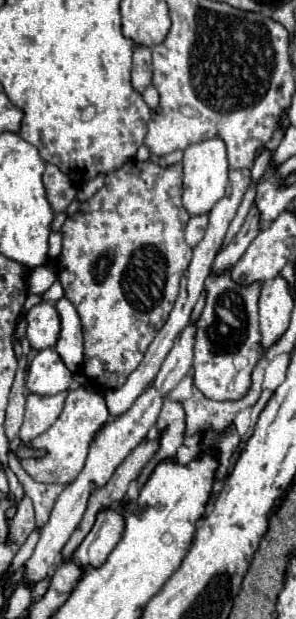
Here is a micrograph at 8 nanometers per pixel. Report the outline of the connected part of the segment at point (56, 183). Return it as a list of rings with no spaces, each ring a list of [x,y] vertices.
[[[49,163],[45,173],[43,173],[43,185],[45,185],[45,191],[47,191],[47,199],[49,199],[55,213],[65,211],[67,205],[77,195],[77,189],[71,185],[69,177],[65,173],[61,173],[61,169],[53,163]]]

